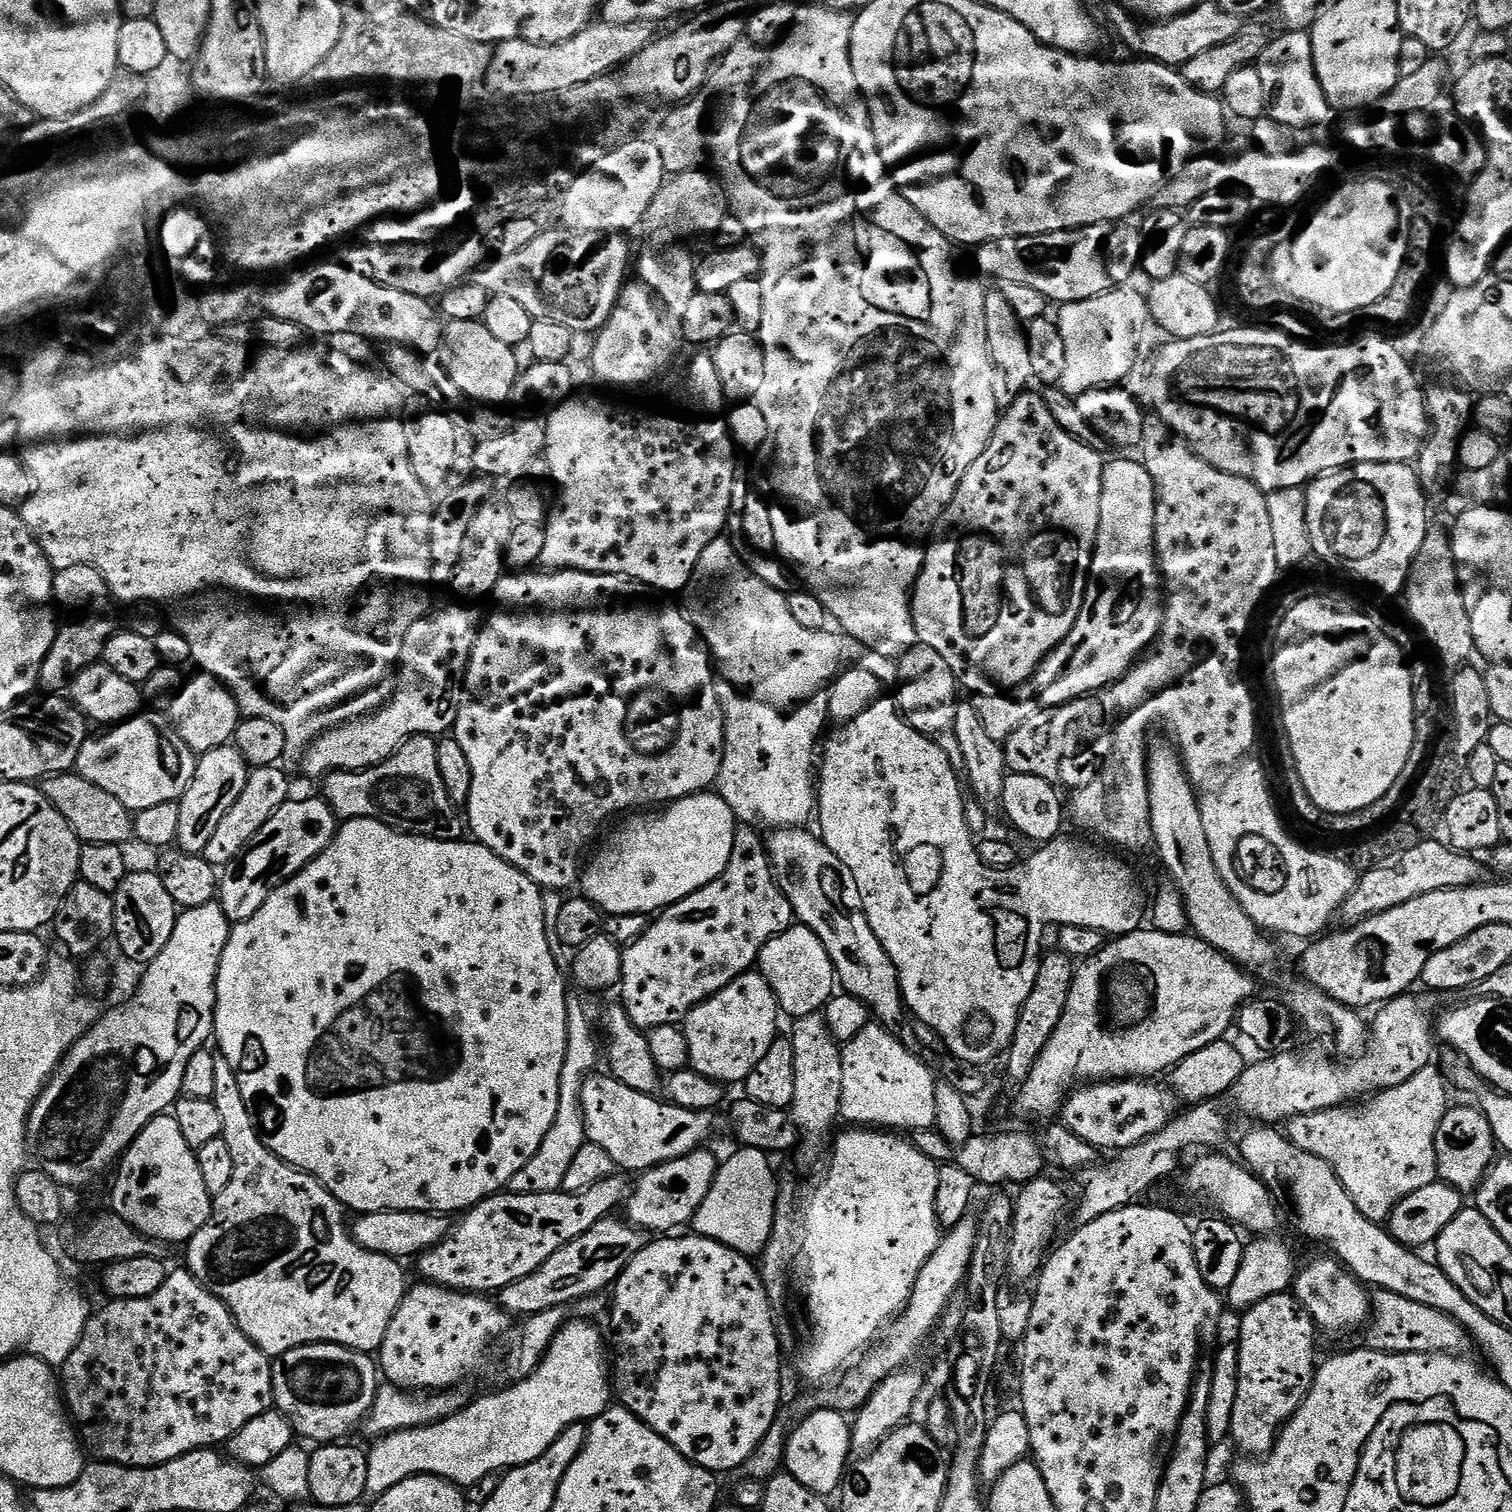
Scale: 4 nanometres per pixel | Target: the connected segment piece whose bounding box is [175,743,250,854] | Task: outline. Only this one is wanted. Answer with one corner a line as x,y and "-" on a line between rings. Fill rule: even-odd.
231,743
218,746
209,752
199,753
194,770
194,778
190,786
180,795
178,801
178,834
175,847
189,854
203,854
214,830
218,830
218,822
226,818
230,806
238,802
242,790
246,787
249,774
246,758

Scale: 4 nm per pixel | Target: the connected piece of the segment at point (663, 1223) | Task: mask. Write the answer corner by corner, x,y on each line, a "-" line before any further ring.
708,1151
691,1152
643,1173
635,1181
632,1197
626,1205
627,1223
648,1234
672,1234
683,1229
680,1228
683,1224
684,1227
691,1225
702,1202
706,1202
706,1194
710,1194
710,1186
716,1177
718,1159

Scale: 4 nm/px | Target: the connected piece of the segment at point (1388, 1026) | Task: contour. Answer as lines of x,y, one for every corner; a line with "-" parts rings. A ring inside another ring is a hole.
1405,994
1403,996
1395,996
1393,1000
1388,1001
1379,1009
1380,1012
1376,1016
1376,1028
1374,1024
1374,1035
1371,1037
1370,1043
1367,1045
1366,1051
1363,1054
1357,1055
1349,1064
1339,1064
1336,1060
1331,1060
1328,1056
1319,1056
1316,1052
1292,1052
1293,1050
1281,1050
1275,1054
1269,1055
1267,1058
1260,1058
1257,1064
1249,1063
1244,1069
1242,1078
1238,1078
1238,1082
1233,1086
1230,1099
1236,1103
1236,1108
1244,1116
1249,1116
1252,1122
1259,1122
1264,1126
1280,1126
1289,1120
1293,1120
1296,1116
1302,1114
1314,1114
1322,1110
1330,1110
1331,1108
1338,1108
1347,1105
1349,1102
1356,1102
1359,1096
1362,1098
1371,1097
1373,1094
1383,1092
1385,1088
1393,1088
1394,1086
1402,1086
1402,1082
1406,1082
1410,1078
1414,1078
1414,1074
1418,1074
1418,1070
1422,1070
1427,1064
1433,1063
1432,1057
1432,1036
1434,1040
1434,1012
1432,1016
1432,1008
1424,1000
1419,1000
1418,997
1412,996
1413,994

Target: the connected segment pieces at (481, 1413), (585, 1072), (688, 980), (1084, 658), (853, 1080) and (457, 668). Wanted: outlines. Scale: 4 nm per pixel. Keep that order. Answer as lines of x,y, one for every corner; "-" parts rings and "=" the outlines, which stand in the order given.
588,1318
569,1319
564,1327
560,1329
559,1334
554,1338
554,1342
549,1346
547,1354
544,1355
543,1360
541,1360
540,1365
536,1367
535,1372
532,1372
529,1376
517,1379
515,1383
513,1383
516,1384
513,1388
504,1388
501,1392
492,1392
489,1396
480,1396
473,1404
471,1401
467,1406
461,1408
456,1415
446,1418
445,1420
440,1420
436,1424
427,1424
424,1428
411,1428
410,1430
395,1432
389,1436
379,1437
378,1444
384,1447
384,1460
376,1460
376,1458
369,1459
368,1492
376,1496
381,1496
382,1494
386,1494
386,1490
390,1490
390,1486
398,1486
398,1482
402,1482
406,1478
410,1478
411,1476
427,1476
429,1474
433,1476
442,1476
452,1484
459,1484
461,1489
468,1490
471,1484
482,1483
491,1472
500,1474
509,1468
517,1468
526,1462
534,1462
534,1458
538,1458
542,1454
546,1454
546,1450
550,1450
550,1446
559,1438
562,1434
562,1430
566,1430
575,1424
591,1422
595,1420
597,1416
603,1414
614,1400
614,1380
610,1375
609,1353
608,1356
604,1353
604,1336
592,1324
595,1323
=
569,995
568,998
568,1049
566,1062
560,1079
560,1098
558,1100
558,1118
546,1134
542,1146
538,1146
538,1154
510,1178
507,1186
509,1193
542,1194
543,1192
558,1192
564,1187
566,1172
574,1163
574,1158
582,1150
587,1141
586,1126
584,1125
584,1111
582,1110
582,1086
588,1076
597,1071
596,1059
601,1059
602,1048
596,1045
596,1032
592,1029
592,1020
584,1009
583,995
=
741,823
734,834
732,857
721,876
686,899
663,909
649,923
646,931
623,949
618,993
620,992
619,999
630,1014
634,1026
651,1030
658,1026
683,1025
688,1015
703,1000
709,1000
714,994
730,986
730,982
737,980
742,973
753,971
760,959
762,946
766,946
770,938
792,927
792,906
773,872
765,837
760,837
756,831
753,825
=
1109,459
1104,466
1102,474
1102,518
1098,526
1098,538
1096,539
1096,553
1092,555
1092,575
1088,577
1088,592
1084,596
1084,605
1070,630
1070,634
1062,643
1060,643
1047,658
1040,663
1039,668
1034,673
1034,687
1039,703
1044,708
1058,708
1063,704
1069,704
1072,700
1081,700
1083,696
1092,696
1096,694
1099,688
1107,689
1109,686
1122,679
1127,674
1132,665
1153,647
1157,636
1160,634
1160,628
1164,625
1164,609
1162,603
1162,577
1160,574
1160,565
1156,553
1156,487
1150,478
1150,474
1144,468
1139,459
1136,460
1111,460
=
870,1022
862,1030
862,1034
858,1034
858,1038
854,1038
848,1044
843,1045
842,1051
842,1112
845,1117
849,1116
852,1120
869,1120
872,1124
885,1124
888,1128
910,1128
909,1130
931,1129
936,1122
936,1085
937,1077
932,1077
932,1072
919,1060
917,1053
913,1049
907,1048
902,1041
879,1022
=
460,607
464,608
444,608
441,612
429,611
421,616
418,622
414,622
414,626
410,626
398,661
398,675
391,689
392,696
390,692
386,703
375,714
329,729
311,747
304,750
302,754
304,772
310,779
320,782
329,772
361,772
367,768
373,768
386,762
386,758
393,756
410,738
415,736
440,738
455,729
456,715
464,695
464,675
468,673
468,663
476,645
476,636
482,627
482,616
472,609
475,607

